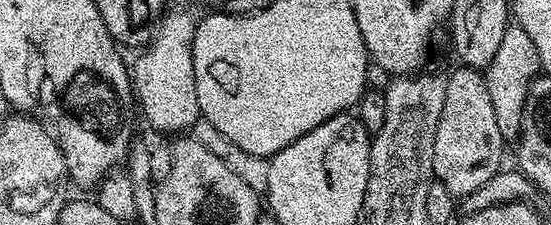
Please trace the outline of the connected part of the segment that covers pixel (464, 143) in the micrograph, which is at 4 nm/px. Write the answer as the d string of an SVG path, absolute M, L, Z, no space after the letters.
M456 66L446 76L446 102L434 134L433 177L446 186L452 196L468 196L501 171L504 147L506 141L498 130L498 121L494 119L494 105L490 102L490 90L486 90L483 71Z

